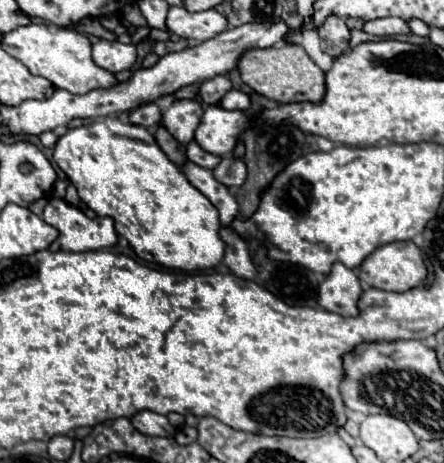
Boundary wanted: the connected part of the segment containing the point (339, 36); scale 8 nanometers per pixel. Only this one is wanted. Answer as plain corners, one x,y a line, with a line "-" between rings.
331,16
323,22
323,26
317,30
321,38
321,50
329,56
341,56
349,48
349,28
345,26
343,18

